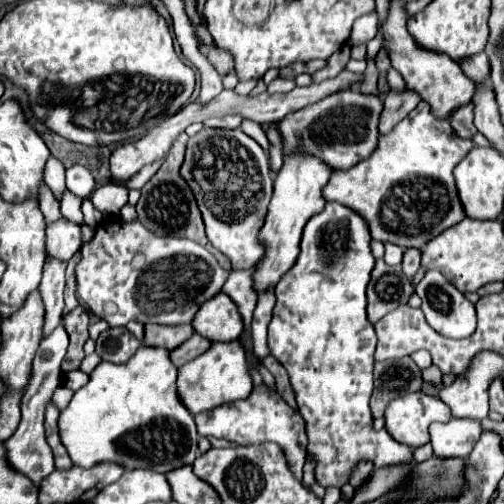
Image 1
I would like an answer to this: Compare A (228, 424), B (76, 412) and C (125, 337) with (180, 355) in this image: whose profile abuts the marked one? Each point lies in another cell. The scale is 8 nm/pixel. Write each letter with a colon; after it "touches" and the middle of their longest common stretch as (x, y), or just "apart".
A: apart
B: touches (170, 361)
C: apart

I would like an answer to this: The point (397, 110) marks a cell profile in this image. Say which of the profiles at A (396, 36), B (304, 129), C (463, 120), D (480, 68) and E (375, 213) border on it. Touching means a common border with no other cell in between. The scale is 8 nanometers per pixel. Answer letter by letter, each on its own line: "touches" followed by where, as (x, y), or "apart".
A: touches (415, 92)
B: touches (379, 118)
C: apart
D: apart
E: touches (402, 119)

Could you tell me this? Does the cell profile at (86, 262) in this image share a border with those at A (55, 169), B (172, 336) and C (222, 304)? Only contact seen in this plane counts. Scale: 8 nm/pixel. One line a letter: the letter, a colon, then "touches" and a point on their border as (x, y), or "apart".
A: apart
B: touches (166, 325)
C: touches (203, 305)

